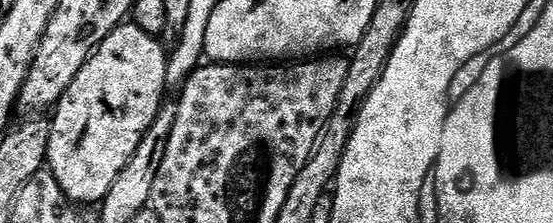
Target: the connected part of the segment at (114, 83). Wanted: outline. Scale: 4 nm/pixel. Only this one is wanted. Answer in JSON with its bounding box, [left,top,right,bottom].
[46,23,169,207]

